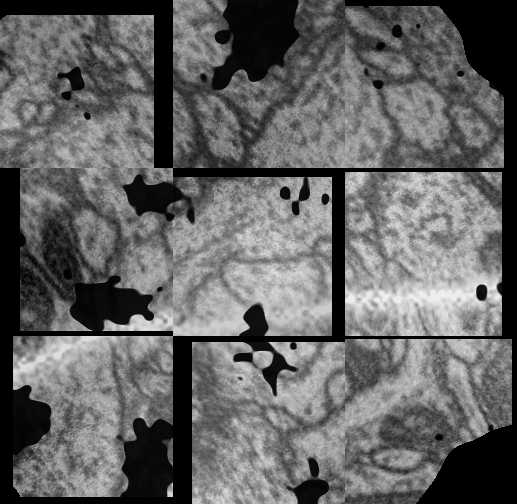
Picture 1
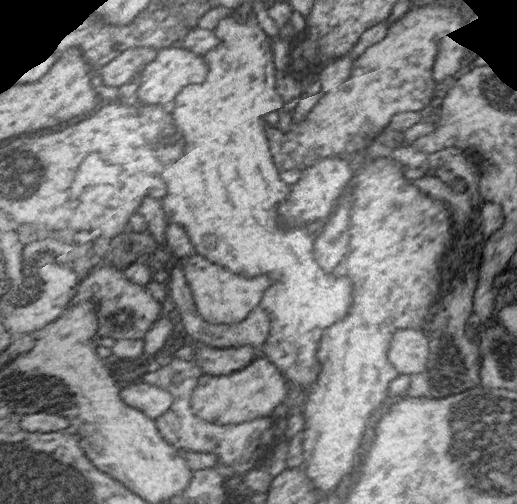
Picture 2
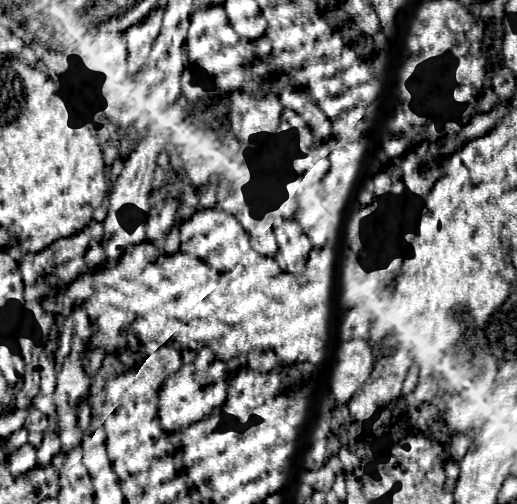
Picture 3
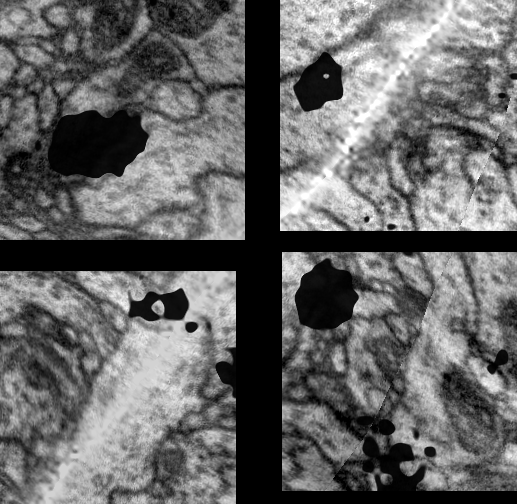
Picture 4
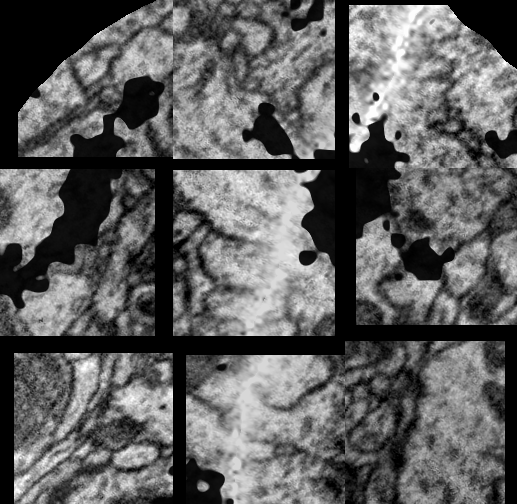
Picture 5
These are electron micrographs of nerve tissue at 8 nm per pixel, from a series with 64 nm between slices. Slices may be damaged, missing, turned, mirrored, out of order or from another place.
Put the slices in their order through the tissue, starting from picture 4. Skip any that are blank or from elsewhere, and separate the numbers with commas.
4, 2, 1, 5, 3

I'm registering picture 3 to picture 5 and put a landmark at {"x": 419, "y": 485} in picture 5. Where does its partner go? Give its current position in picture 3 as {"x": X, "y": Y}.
{"x": 455, "y": 192}

